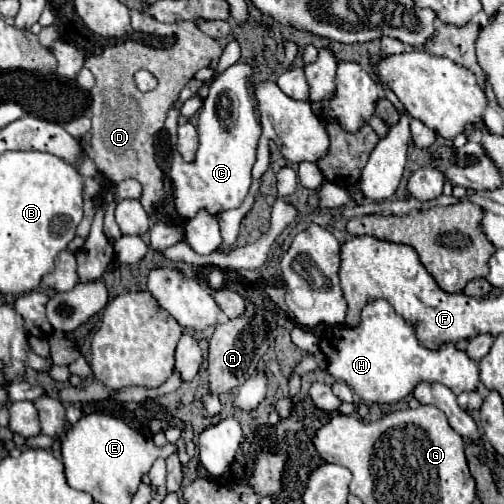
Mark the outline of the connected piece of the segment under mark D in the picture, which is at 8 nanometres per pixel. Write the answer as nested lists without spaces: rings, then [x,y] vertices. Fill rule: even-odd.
[[[194,22],[156,24],[164,34],[174,34],[176,44],[168,48],[152,48],[140,42],[126,40],[106,48],[100,56],[86,58],[84,66],[94,74],[96,86],[92,88],[92,130],[80,138],[84,152],[92,158],[98,172],[110,178],[114,184],[136,178],[142,184],[142,206],[152,214],[154,204],[166,196],[164,174],[154,160],[154,140],[164,128],[168,110],[178,100],[180,90],[200,68],[218,60],[222,46],[218,40],[206,36]],[[150,70],[158,78],[158,86],[152,92],[138,92],[134,84],[134,72]]]

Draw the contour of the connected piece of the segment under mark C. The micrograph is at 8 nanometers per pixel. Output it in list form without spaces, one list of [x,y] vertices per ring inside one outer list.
[[[238,62],[212,82],[210,94],[198,112],[198,148],[192,162],[186,162],[180,156],[176,144],[172,146],[168,180],[172,184],[174,210],[182,218],[194,218],[202,208],[214,216],[240,208],[248,196],[252,184],[252,166],[256,162],[258,140],[262,134],[250,76],[252,66]]]

